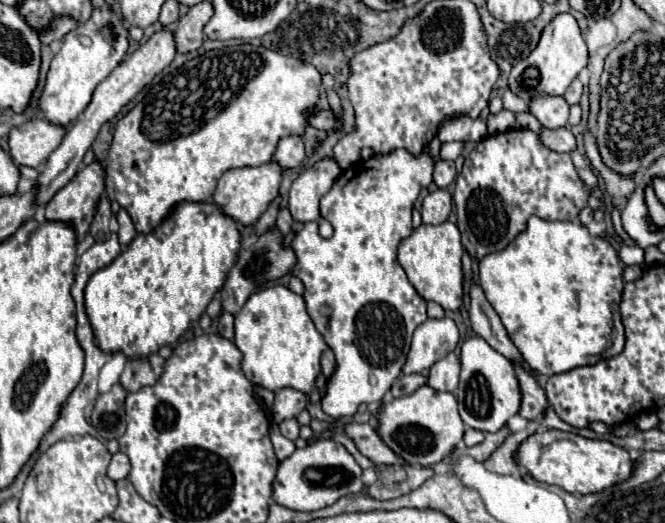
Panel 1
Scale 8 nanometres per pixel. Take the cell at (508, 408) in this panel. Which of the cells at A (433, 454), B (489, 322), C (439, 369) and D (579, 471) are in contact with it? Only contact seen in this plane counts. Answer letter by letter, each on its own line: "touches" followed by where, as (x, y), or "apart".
A: touches (458, 410)
B: touches (493, 348)
C: touches (459, 375)
D: apart

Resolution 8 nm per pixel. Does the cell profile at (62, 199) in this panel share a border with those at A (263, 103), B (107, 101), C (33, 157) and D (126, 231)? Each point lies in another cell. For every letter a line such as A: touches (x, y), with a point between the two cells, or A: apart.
A: touches (104, 178)
B: touches (62, 187)
C: apart
D: apart

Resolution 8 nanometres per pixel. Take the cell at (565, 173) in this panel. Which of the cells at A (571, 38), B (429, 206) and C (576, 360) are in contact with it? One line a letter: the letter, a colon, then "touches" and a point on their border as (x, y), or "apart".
A: apart
B: touches (452, 201)
C: touches (525, 229)

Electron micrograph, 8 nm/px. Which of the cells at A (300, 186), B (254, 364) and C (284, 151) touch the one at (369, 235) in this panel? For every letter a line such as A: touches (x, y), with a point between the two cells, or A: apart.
A: touches (321, 216)
B: touches (314, 322)
C: apart

